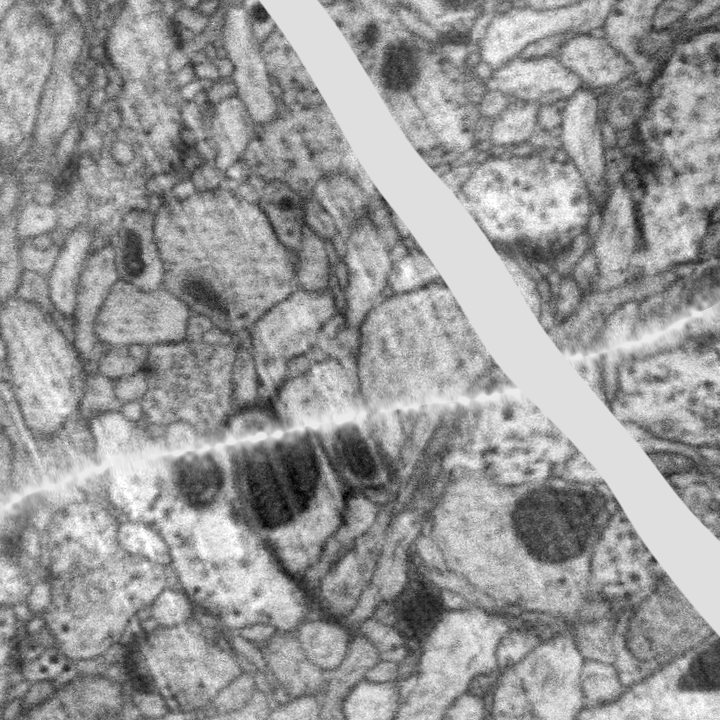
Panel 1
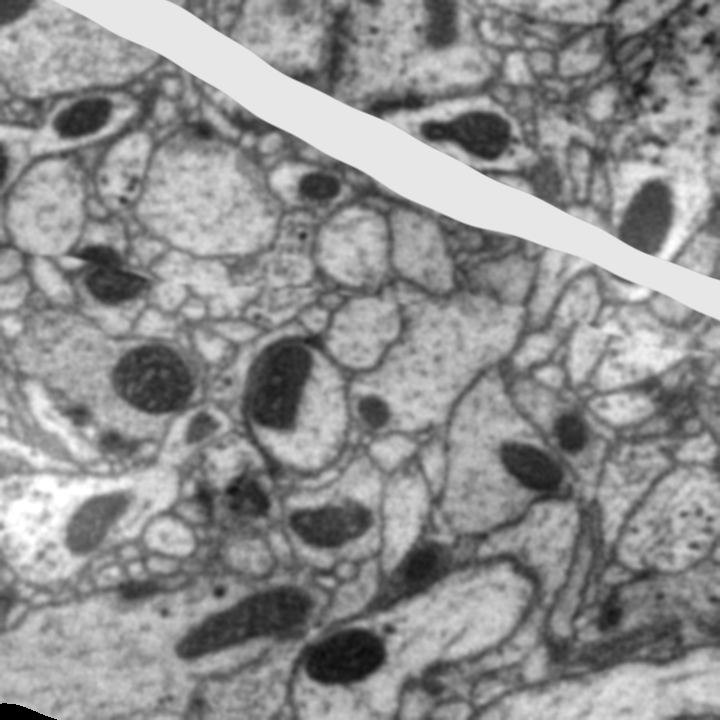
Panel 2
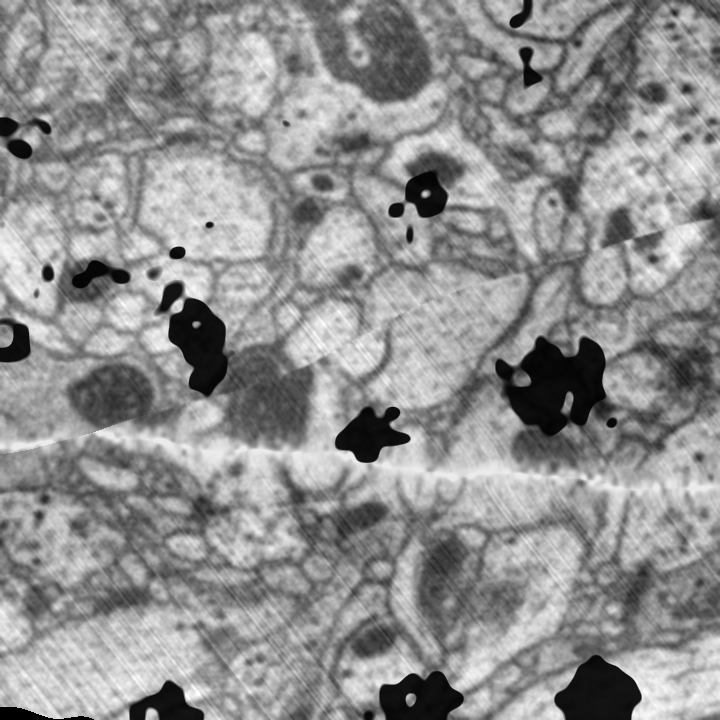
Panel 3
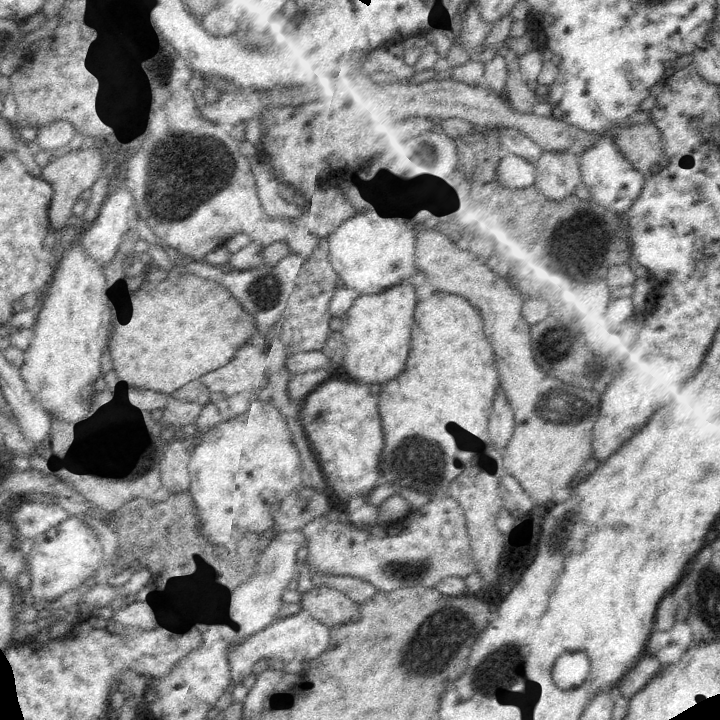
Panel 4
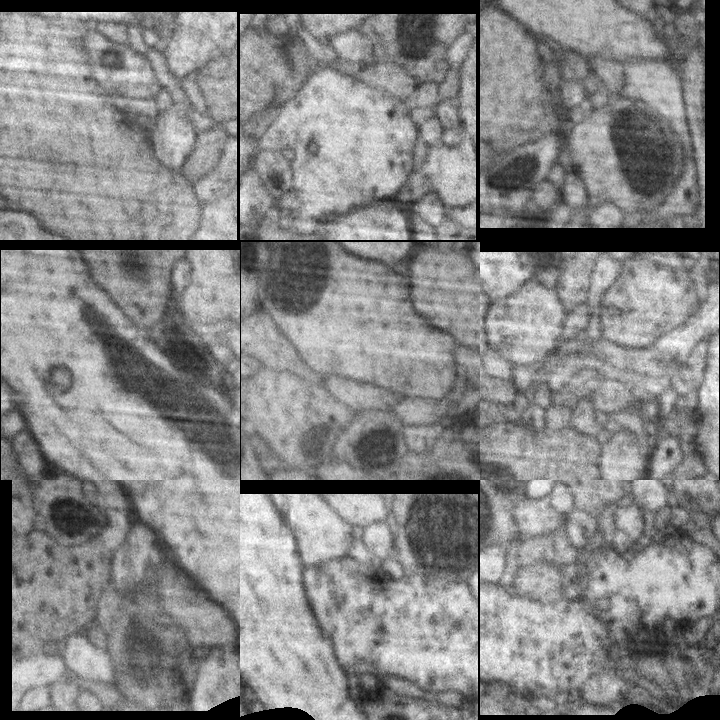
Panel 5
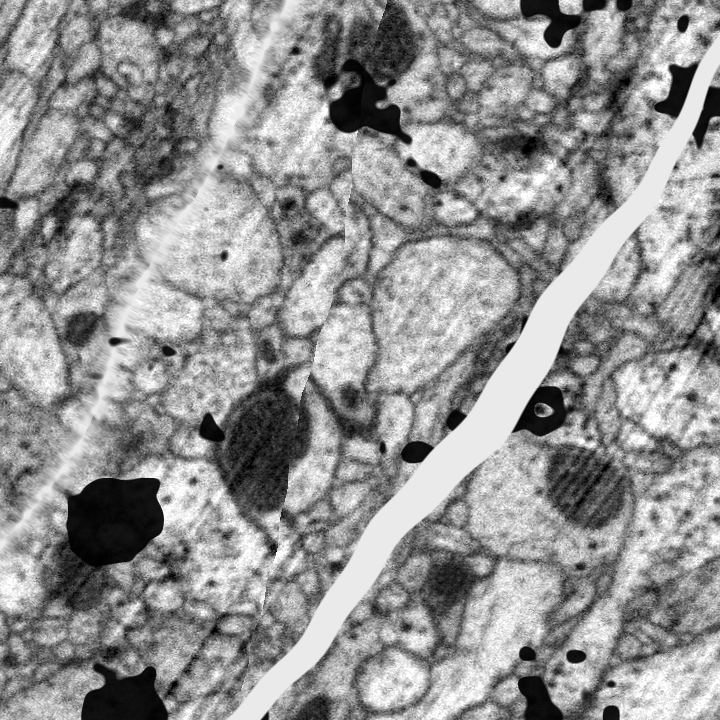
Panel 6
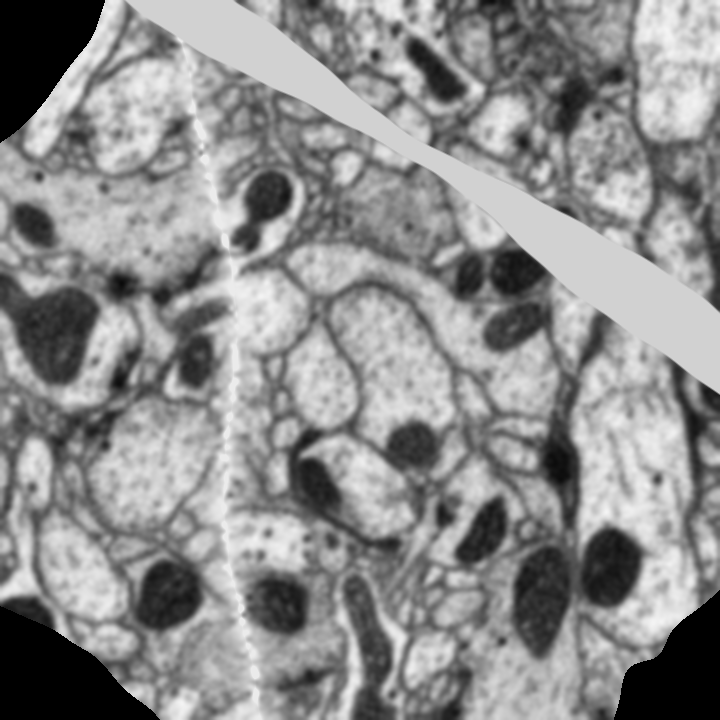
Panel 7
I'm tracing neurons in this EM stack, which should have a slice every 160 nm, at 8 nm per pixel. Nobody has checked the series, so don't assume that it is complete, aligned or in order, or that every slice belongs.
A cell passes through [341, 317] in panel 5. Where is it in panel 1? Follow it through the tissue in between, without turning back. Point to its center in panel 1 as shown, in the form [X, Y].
[413, 349]

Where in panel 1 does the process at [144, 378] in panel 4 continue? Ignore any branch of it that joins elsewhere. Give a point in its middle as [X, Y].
[218, 239]

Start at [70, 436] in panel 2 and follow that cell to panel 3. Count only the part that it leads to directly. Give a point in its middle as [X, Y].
[120, 480]

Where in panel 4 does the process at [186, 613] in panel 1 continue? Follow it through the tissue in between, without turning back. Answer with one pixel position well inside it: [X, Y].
[300, 636]

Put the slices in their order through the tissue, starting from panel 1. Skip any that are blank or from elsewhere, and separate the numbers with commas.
1, 6, 3, 2, 7, 4, 5

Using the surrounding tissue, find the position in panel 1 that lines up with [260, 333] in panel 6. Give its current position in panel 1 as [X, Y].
[251, 342]

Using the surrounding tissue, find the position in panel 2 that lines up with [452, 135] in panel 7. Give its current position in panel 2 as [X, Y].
[586, 296]

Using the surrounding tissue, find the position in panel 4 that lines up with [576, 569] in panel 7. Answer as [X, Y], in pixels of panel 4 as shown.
[472, 647]

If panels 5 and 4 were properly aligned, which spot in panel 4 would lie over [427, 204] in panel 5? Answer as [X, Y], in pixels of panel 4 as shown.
[288, 373]

